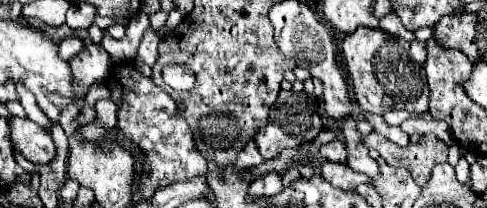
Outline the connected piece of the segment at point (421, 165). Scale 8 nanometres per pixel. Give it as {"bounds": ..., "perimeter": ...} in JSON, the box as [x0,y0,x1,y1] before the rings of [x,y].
{"bounds":[365,133,448,185],"perimeter":[[[371,133],[365,137],[365,145],[377,149],[387,165],[407,169],[417,185],[427,183],[433,168],[447,162],[448,157],[448,146],[433,134],[423,135],[415,145],[399,147],[385,137]]]}

